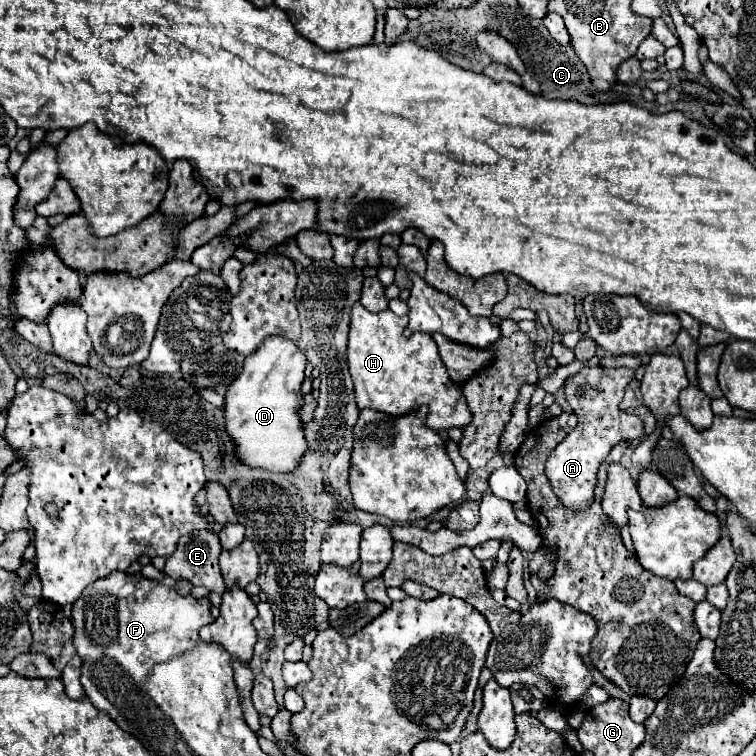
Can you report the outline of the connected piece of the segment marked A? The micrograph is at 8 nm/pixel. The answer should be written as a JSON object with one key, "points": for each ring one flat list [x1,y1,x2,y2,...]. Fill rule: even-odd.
{"points":[[582,368,564,384,566,400,578,416,578,426,566,436,568,444,566,440,560,442,560,446,556,446,556,450,548,458,546,476,550,478,556,496,570,510,586,510,592,504,598,466,610,454,612,446,622,440,628,442,632,438,644,436,644,422,638,416,630,416,618,408,632,378,634,370,628,368],[578,386,588,386,586,396,578,396]]}

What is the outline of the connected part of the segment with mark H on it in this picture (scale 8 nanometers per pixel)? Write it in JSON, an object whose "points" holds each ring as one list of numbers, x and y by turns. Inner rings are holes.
{"points":[[360,302,352,308,352,322,350,322,350,340,348,340,348,366,354,380,356,404,360,410,372,408,390,416,404,416,420,406,428,406,428,426,436,432,450,430,450,428,464,428,472,422,472,414,468,412,468,404,464,402,464,394,460,394,458,386,448,378,444,364,438,354,438,346,430,334,414,334,412,338,404,338,404,326,408,324,408,316,396,316,390,310,380,314,368,312]]}

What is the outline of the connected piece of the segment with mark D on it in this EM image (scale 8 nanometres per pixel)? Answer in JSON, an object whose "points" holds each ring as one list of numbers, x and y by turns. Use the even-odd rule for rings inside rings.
{"points":[[266,338,262,346,244,360,244,368,228,386,224,400,224,428,236,446,240,464,268,472,296,472,308,446,298,414,304,406,300,390,304,366,304,352,288,338]]}

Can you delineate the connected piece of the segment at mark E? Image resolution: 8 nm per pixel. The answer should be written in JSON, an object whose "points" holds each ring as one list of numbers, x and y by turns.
{"points":[[196,530,196,534,180,538,174,554,166,558,162,572,174,580,188,580,194,586,206,586,222,594,226,584,218,566,220,552,222,546,216,530]]}

